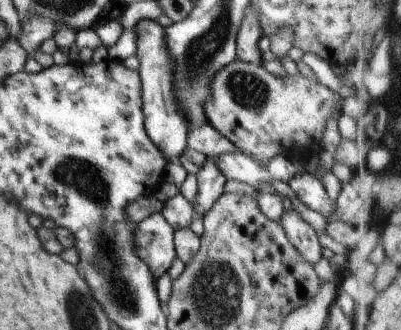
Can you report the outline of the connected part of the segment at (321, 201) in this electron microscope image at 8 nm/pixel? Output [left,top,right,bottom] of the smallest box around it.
[287,168,337,217]

